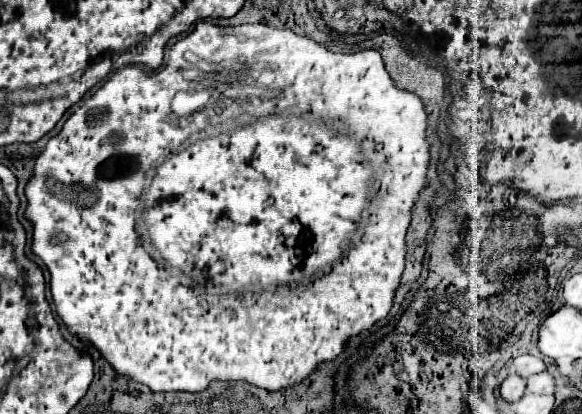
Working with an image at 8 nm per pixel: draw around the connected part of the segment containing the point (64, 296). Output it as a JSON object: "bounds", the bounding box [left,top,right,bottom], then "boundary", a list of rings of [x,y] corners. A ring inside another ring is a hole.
{"bounds":[25,19,429,393],"boundary":[[[211,19],[197,21],[195,29],[171,47],[169,61],[161,69],[147,71],[141,65],[129,65],[111,73],[103,81],[103,85],[75,109],[75,113],[63,123],[63,129],[53,139],[49,139],[43,153],[35,159],[33,177],[25,187],[25,195],[27,195],[25,219],[33,223],[31,251],[45,263],[45,267],[51,273],[49,289],[51,289],[53,303],[57,307],[57,315],[81,343],[95,347],[121,377],[135,383],[143,383],[155,393],[159,391],[201,393],[213,381],[223,381],[223,383],[245,381],[267,391],[281,391],[293,387],[297,383],[303,383],[319,367],[319,363],[335,361],[345,351],[345,345],[349,343],[351,337],[371,329],[379,319],[387,317],[393,307],[393,299],[401,285],[401,275],[405,269],[405,255],[407,255],[405,235],[411,223],[411,209],[419,193],[427,185],[429,143],[425,139],[427,113],[423,109],[423,101],[419,95],[399,89],[395,85],[395,81],[391,79],[391,75],[383,65],[379,51],[363,49],[357,53],[333,53],[325,49],[321,43],[313,41],[311,37],[297,35],[297,33],[293,45],[291,33],[293,31],[289,29],[264,23],[219,27],[213,25]],[[197,89],[205,89],[211,93],[205,107],[201,107],[200,111],[196,111],[189,117],[177,117],[175,113],[171,113],[171,101],[175,99],[175,93],[197,91]],[[133,105],[135,109],[131,111],[131,115],[121,115]],[[283,109],[301,109],[308,112],[274,114],[281,113]],[[341,119],[345,119],[349,133],[344,130],[346,124]],[[374,143],[378,144],[380,155],[387,157],[387,165],[385,165],[387,171],[377,175],[375,183],[373,183],[375,171],[367,161],[367,156],[373,156],[372,149],[376,149]],[[145,185],[149,185],[149,189],[142,196],[141,217],[137,217],[137,205],[141,205],[141,193],[145,191]],[[301,275],[307,281],[305,285],[299,287],[297,279]],[[193,281],[201,287],[213,283],[215,293],[209,293],[209,289],[201,289],[199,293],[199,287],[193,285]]]}

